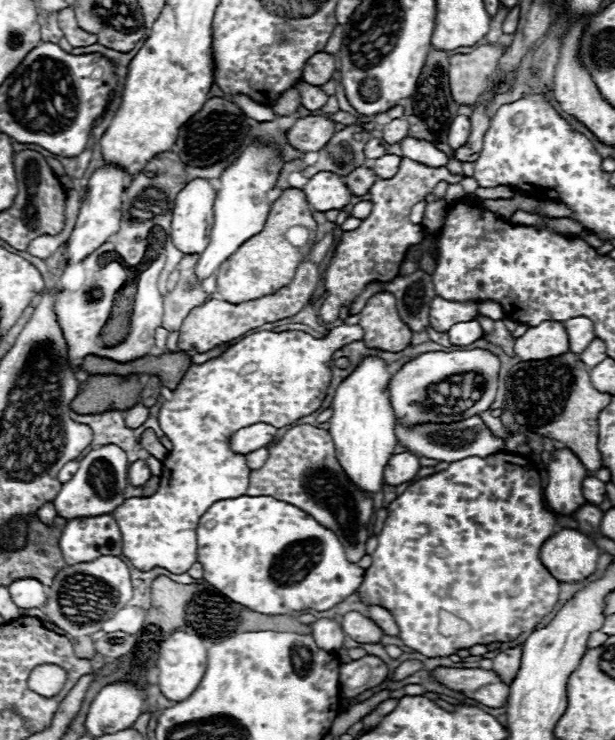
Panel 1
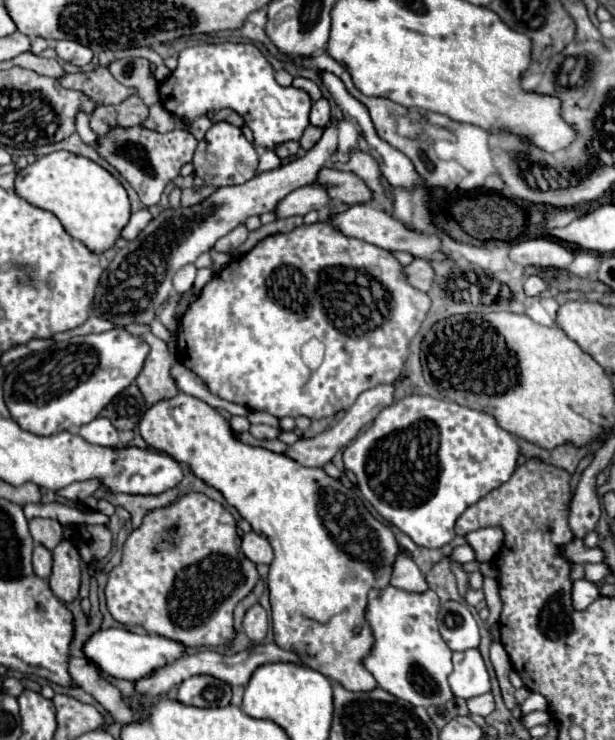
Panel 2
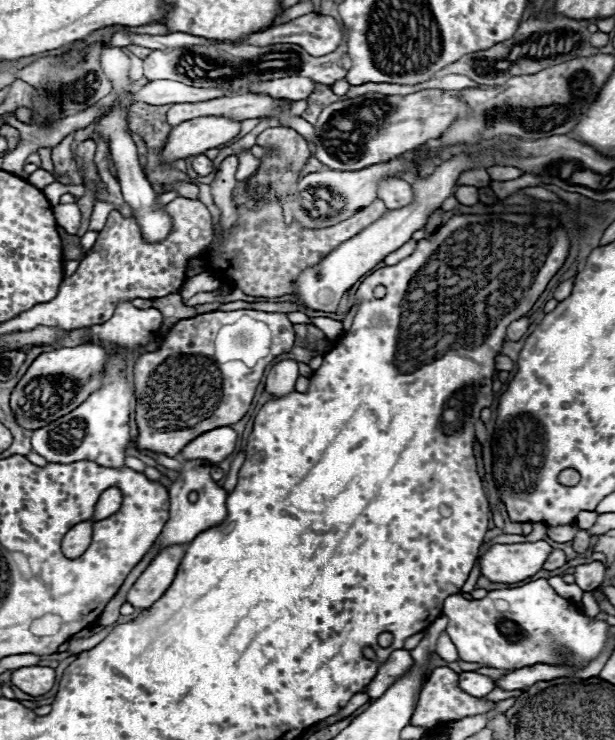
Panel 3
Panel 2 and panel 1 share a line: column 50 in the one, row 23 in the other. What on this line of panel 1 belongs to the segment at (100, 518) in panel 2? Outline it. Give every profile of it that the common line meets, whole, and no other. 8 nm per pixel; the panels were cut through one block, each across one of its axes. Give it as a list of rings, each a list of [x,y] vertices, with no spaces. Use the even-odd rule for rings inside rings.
[[[514,6],[514,8],[508,12],[508,16],[506,16],[504,24],[502,24],[502,32],[504,32],[504,34],[512,34],[512,32],[518,28],[519,20],[520,6]]]

